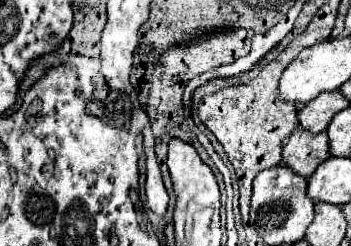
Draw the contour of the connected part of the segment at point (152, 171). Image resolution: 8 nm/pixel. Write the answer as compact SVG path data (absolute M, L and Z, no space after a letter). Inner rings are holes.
M146 163L146 205L156 215L164 215L168 209L168 193L164 189L158 163Z

